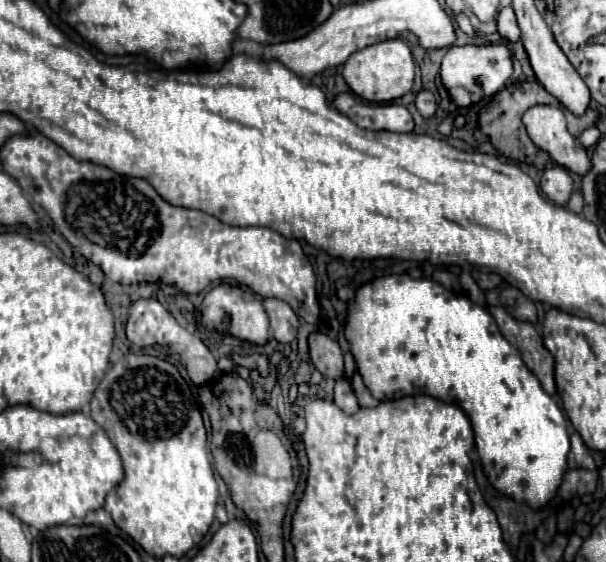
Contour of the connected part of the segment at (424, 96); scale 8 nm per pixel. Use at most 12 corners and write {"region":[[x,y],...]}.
{"region":[[419,90],[415,98],[417,110],[431,118],[437,104],[431,90]]}

